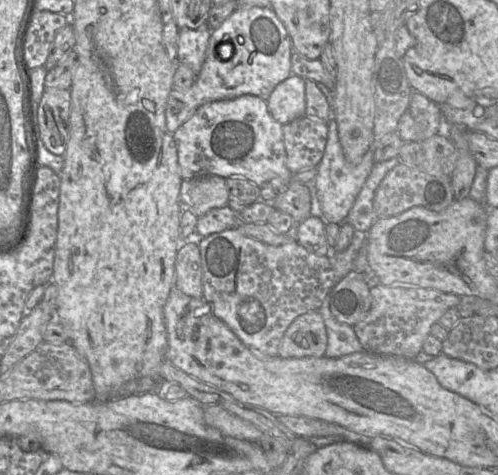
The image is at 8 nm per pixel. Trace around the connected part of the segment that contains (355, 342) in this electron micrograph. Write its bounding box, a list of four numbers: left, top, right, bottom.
[318,294,363,358]

